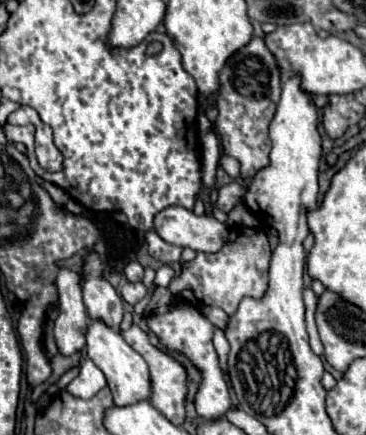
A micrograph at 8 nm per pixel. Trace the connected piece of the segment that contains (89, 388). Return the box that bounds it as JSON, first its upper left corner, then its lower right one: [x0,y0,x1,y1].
[65,358,107,398]

